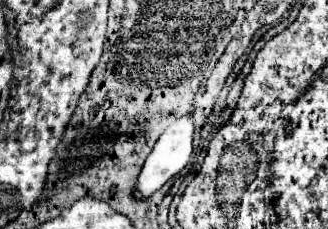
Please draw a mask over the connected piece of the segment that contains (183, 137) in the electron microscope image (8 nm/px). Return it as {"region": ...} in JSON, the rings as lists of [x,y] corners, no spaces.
{"region":[[[183,115],[159,135],[137,179],[137,191],[143,197],[151,197],[189,163],[193,155],[193,133],[193,117]]]}

